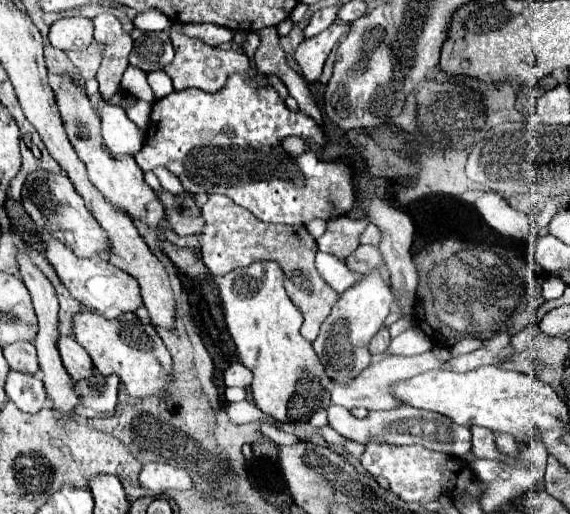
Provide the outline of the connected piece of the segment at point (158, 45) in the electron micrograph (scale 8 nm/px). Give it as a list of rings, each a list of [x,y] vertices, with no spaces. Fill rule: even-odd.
[[[166,32],[142,34],[134,40],[134,48],[130,52],[130,64],[150,72],[156,68],[164,68],[174,58],[174,48],[170,36]]]

